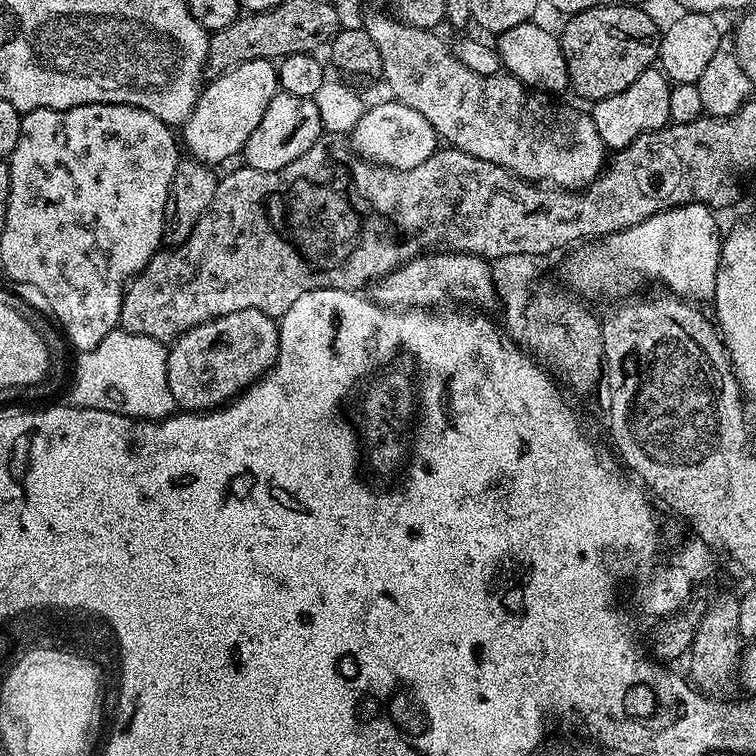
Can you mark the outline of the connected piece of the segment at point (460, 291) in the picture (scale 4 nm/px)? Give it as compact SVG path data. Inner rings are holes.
M432 250L417 256L415 260L406 261L390 275L380 277L371 285L370 296L383 308L397 310L432 310L447 305L444 304L447 300L469 300L473 309L488 310L484 308L496 304L498 300L489 265L489 261L481 256Z

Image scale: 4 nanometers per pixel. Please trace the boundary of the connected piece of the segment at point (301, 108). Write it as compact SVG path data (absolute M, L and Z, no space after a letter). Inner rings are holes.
M277 91L276 96L270 98L270 106L266 106L266 114L262 114L262 122L254 126L254 134L250 134L246 142L242 153L243 163L254 170L282 170L282 166L290 166L294 158L302 158L302 154L306 154L306 150L310 150L310 146L314 146L314 142L320 139L321 135L320 115L315 99L298 98L298 94Z

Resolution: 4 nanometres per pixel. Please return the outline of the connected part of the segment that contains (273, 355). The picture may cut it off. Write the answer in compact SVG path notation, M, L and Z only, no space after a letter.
M238 310L234 314L226 314L219 316L213 320L202 322L198 326L194 326L186 334L182 334L177 340L171 341L168 348L168 361L166 362L166 382L170 384L170 394L174 394L174 402L177 409L185 412L210 412L214 408L219 408L228 403L230 400L235 400L244 389L249 388L251 384L256 383L261 376L265 376L276 363L278 358L278 346L280 345L280 326L273 317L262 314L262 310Z

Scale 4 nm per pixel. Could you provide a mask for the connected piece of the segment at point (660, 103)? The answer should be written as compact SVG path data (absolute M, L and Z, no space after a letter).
M659 67L647 68L626 90L610 98L602 98L591 105L590 115L605 149L615 150L630 146L634 138L659 128L666 128L670 123L670 81Z

